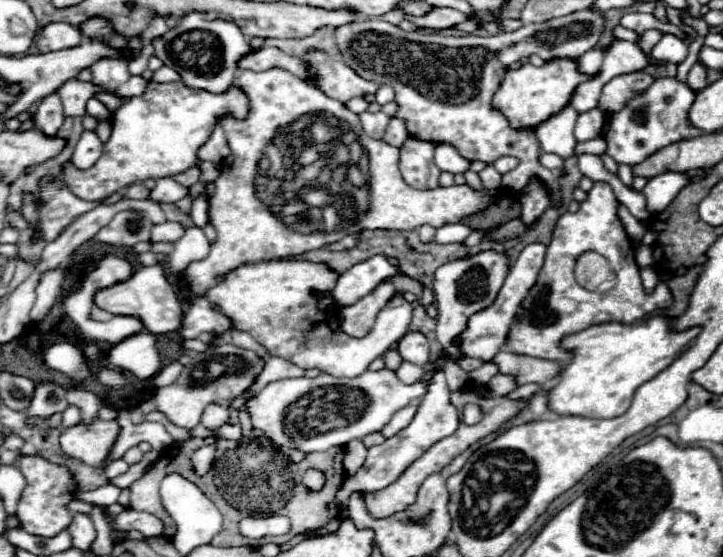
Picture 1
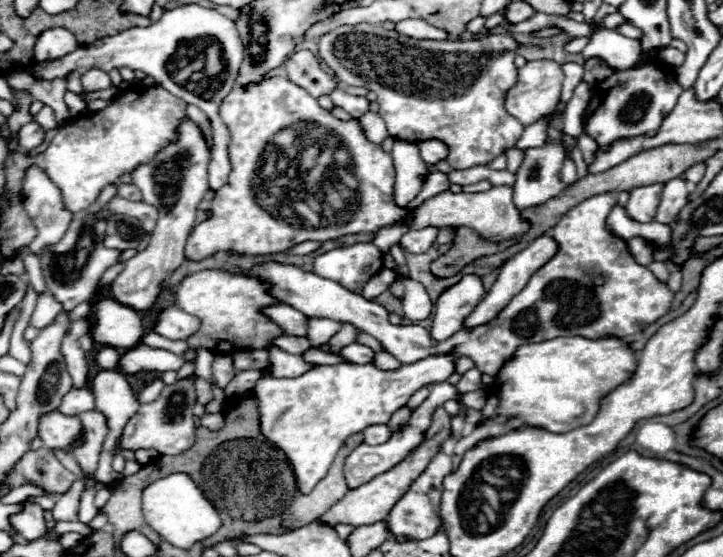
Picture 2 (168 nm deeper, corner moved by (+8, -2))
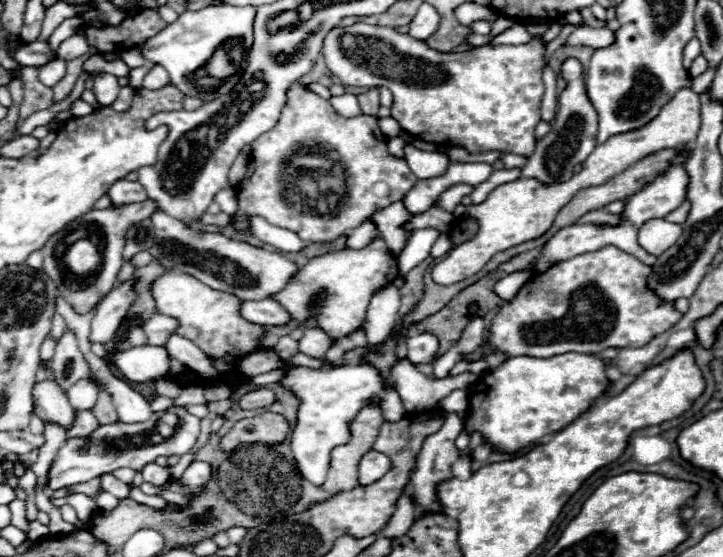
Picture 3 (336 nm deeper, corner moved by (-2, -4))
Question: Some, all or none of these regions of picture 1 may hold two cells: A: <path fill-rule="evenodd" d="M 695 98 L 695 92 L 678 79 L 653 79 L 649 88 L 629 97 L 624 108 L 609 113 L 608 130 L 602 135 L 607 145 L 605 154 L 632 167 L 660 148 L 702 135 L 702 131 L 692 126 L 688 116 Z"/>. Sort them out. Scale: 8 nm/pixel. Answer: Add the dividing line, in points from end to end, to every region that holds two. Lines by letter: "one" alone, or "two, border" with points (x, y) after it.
A: one

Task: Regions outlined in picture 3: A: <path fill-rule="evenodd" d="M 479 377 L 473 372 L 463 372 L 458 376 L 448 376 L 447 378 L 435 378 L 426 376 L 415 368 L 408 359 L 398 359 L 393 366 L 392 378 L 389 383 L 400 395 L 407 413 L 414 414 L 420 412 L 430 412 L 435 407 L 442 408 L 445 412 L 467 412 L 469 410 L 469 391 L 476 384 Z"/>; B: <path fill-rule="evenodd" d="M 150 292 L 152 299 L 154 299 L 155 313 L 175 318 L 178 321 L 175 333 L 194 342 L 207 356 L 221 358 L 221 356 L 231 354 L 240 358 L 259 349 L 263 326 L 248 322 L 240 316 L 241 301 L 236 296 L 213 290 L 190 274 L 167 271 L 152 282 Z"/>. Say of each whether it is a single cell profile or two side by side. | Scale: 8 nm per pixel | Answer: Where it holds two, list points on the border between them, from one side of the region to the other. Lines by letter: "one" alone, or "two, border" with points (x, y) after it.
A: two, border (467, 392), (464, 389), (454, 389), (443, 397), (437, 403), (437, 406)
B: one

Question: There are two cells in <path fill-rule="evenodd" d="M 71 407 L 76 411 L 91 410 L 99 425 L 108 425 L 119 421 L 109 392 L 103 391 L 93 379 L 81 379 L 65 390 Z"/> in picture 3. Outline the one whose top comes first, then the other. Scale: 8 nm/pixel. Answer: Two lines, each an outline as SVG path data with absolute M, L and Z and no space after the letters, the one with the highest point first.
M81 379L65 390L71 407L76 411L91 410L98 400L98 390L93 379Z
M95 383L95 385L98 390L98 400L91 409L91 412L94 414L94 417L98 419L99 425L108 425L119 421L109 392L103 391L103 387L101 387L99 383Z

